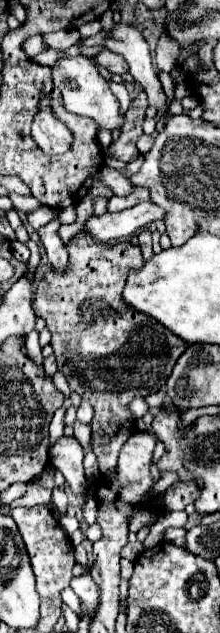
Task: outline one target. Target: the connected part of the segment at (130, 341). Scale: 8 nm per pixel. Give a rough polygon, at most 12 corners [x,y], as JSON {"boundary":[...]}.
{"boundary":[[84,230],[36,286],[110,476],[188,342],[130,308],[140,246]]}

